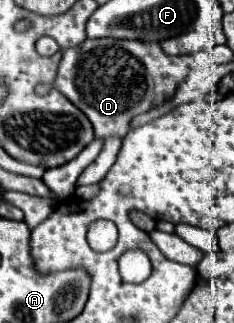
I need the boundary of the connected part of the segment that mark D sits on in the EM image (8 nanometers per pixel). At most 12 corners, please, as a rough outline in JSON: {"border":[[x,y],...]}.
{"border":[[89,40],[51,86],[123,138],[175,96],[197,54]]}

